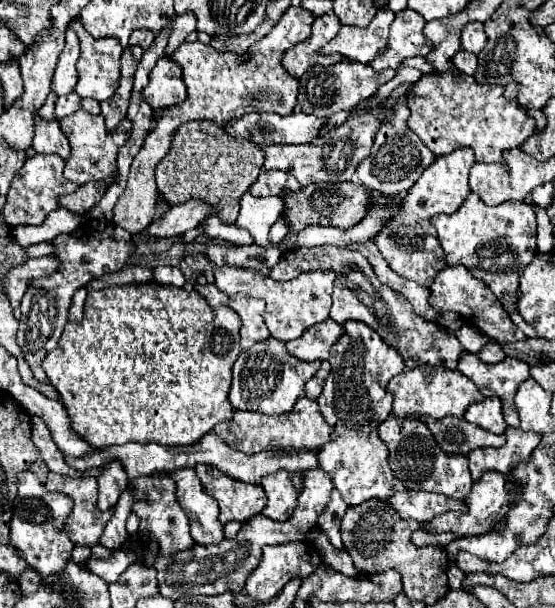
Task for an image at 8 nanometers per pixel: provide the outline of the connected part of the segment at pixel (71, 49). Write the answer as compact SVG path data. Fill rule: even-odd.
M66 29L66 47L60 53L58 63L56 63L56 73L52 77L52 93L66 95L74 91L74 85L78 81L78 73L76 73L78 55L80 55L78 37L74 35L74 31Z

